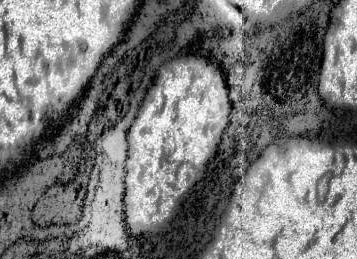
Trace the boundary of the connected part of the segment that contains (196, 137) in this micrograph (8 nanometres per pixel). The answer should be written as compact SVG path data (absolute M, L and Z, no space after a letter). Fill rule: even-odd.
M181 54L157 68L157 74L141 102L139 114L127 132L129 156L127 156L127 176L125 176L125 216L129 232L137 238L145 234L159 234L167 228L169 220L177 216L177 206L181 198L195 186L205 170L205 164L217 152L221 134L227 128L231 114L229 88L223 78L219 64L209 62L203 56Z

